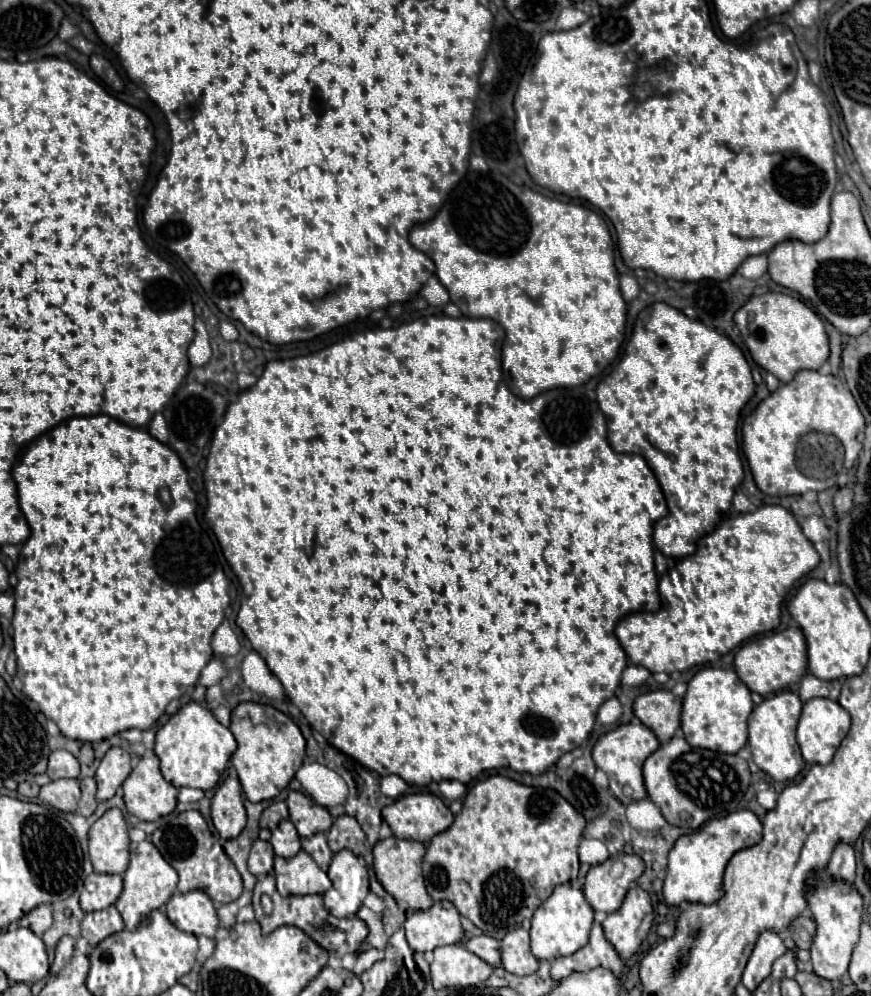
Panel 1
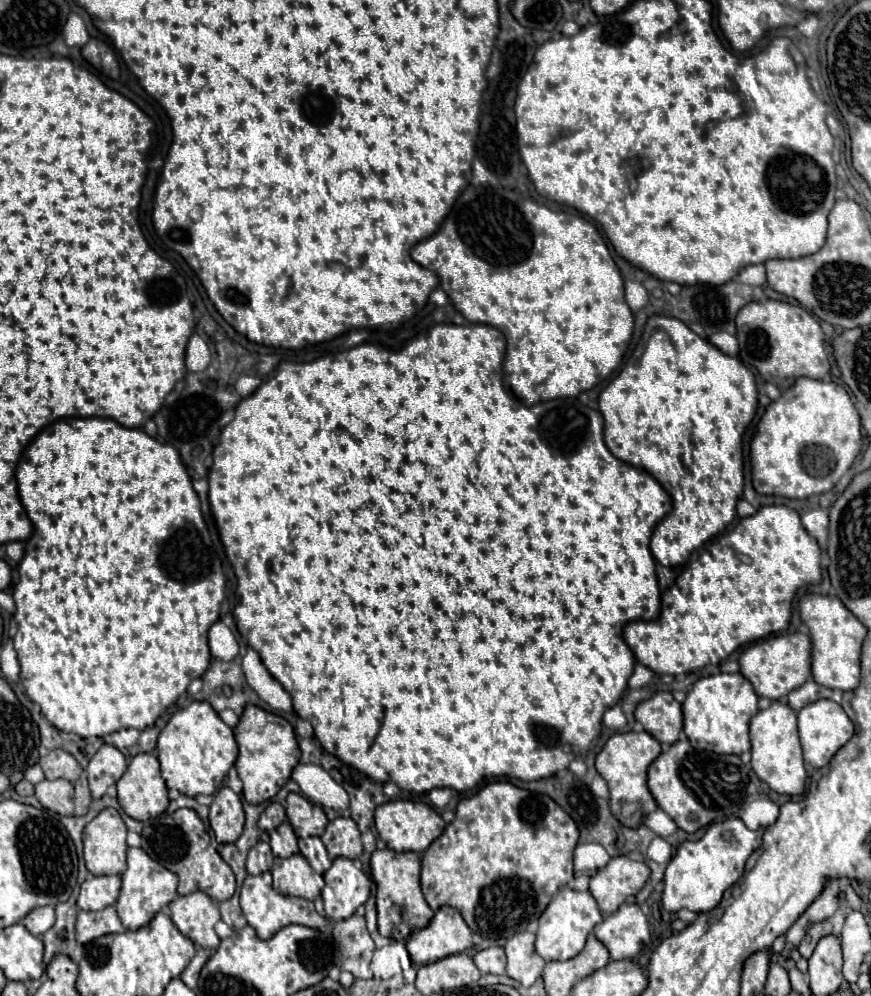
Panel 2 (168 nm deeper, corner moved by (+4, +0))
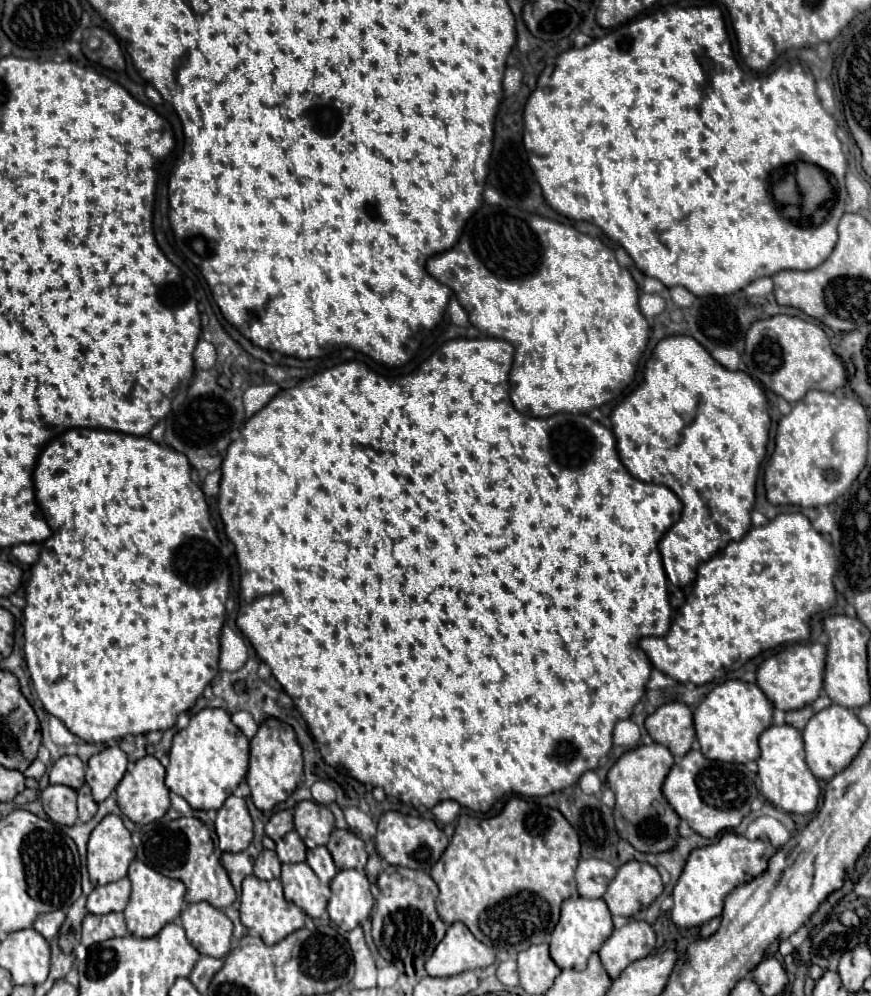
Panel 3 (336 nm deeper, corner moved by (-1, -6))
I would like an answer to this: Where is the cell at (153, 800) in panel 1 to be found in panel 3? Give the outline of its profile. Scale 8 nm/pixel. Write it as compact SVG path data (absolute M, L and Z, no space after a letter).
M147 755L131 765L131 769L123 775L117 785L117 805L121 807L123 815L127 815L133 823L145 825L161 819L169 809L169 789L165 787L165 767L159 763L157 757Z

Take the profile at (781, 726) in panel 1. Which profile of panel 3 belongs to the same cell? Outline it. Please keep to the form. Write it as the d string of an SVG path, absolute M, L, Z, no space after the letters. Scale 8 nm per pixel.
M771 725L759 737L759 747L761 747L761 757L757 763L759 763L763 797L787 813L799 813L799 815L813 813L819 805L821 787L805 763L803 735L791 725L779 725L779 727Z

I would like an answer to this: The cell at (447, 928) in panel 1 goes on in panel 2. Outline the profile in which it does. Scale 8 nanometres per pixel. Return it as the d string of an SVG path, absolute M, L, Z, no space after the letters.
M440 907L430 923L416 929L406 939L406 949L414 963L426 965L448 957L452 953L462 953L472 947L472 933L464 923L462 915L454 907Z

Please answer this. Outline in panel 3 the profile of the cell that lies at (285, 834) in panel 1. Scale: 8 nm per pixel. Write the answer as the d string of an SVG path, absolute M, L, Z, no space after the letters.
M289 831L281 841L277 841L277 855L281 863L299 863L305 861L307 847L295 831Z

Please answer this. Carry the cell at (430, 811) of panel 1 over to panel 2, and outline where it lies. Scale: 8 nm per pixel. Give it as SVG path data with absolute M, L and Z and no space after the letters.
M388 801L376 809L376 831L386 841L386 845L394 851L424 851L442 831L446 823L444 819L422 801Z

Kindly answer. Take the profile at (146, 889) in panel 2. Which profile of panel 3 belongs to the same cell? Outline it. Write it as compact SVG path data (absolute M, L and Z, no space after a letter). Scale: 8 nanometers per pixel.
M133 861L129 867L129 875L131 879L131 899L127 903L125 909L125 921L127 921L127 929L131 935L135 937L153 937L157 935L167 923L175 921L183 907L185 907L185 885L177 879L169 879L163 877L161 873L149 869L145 863L141 861Z

